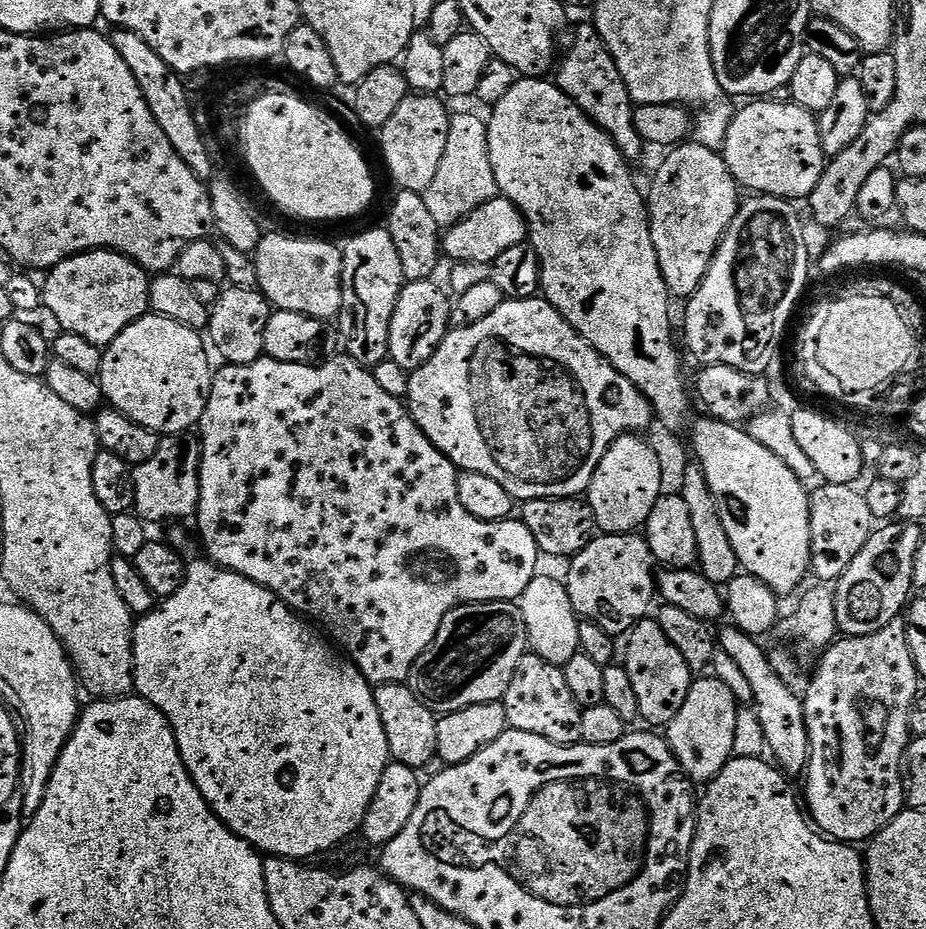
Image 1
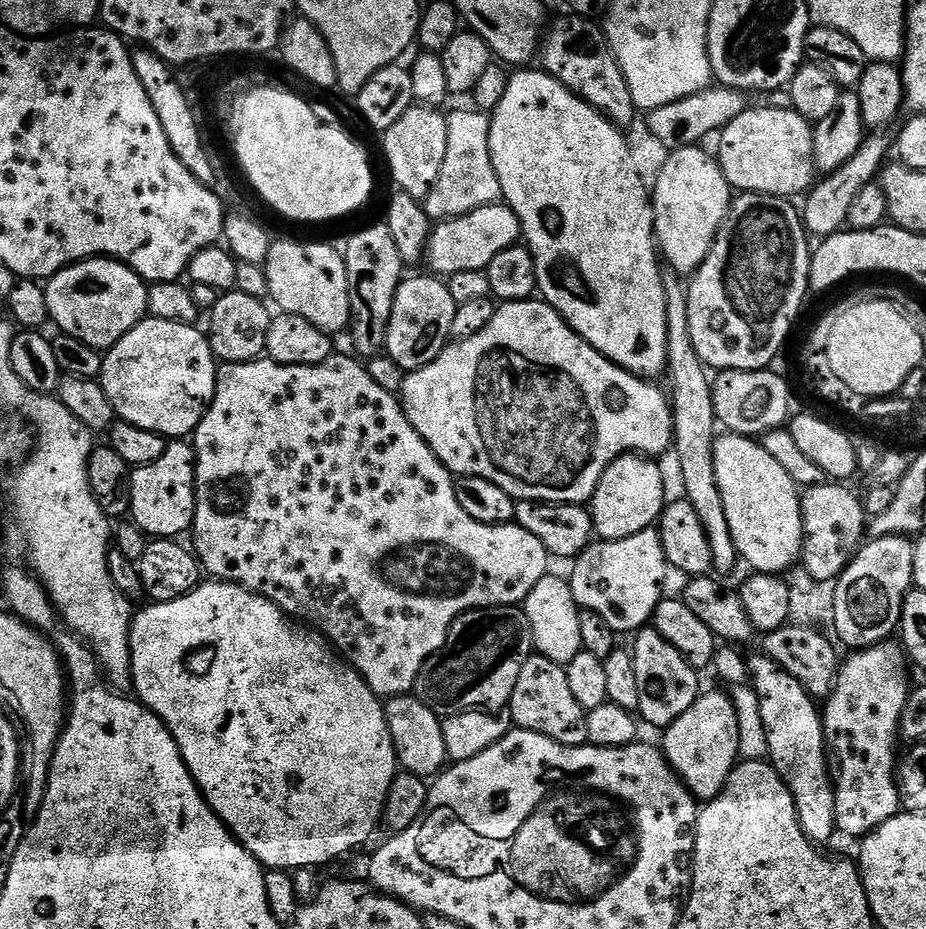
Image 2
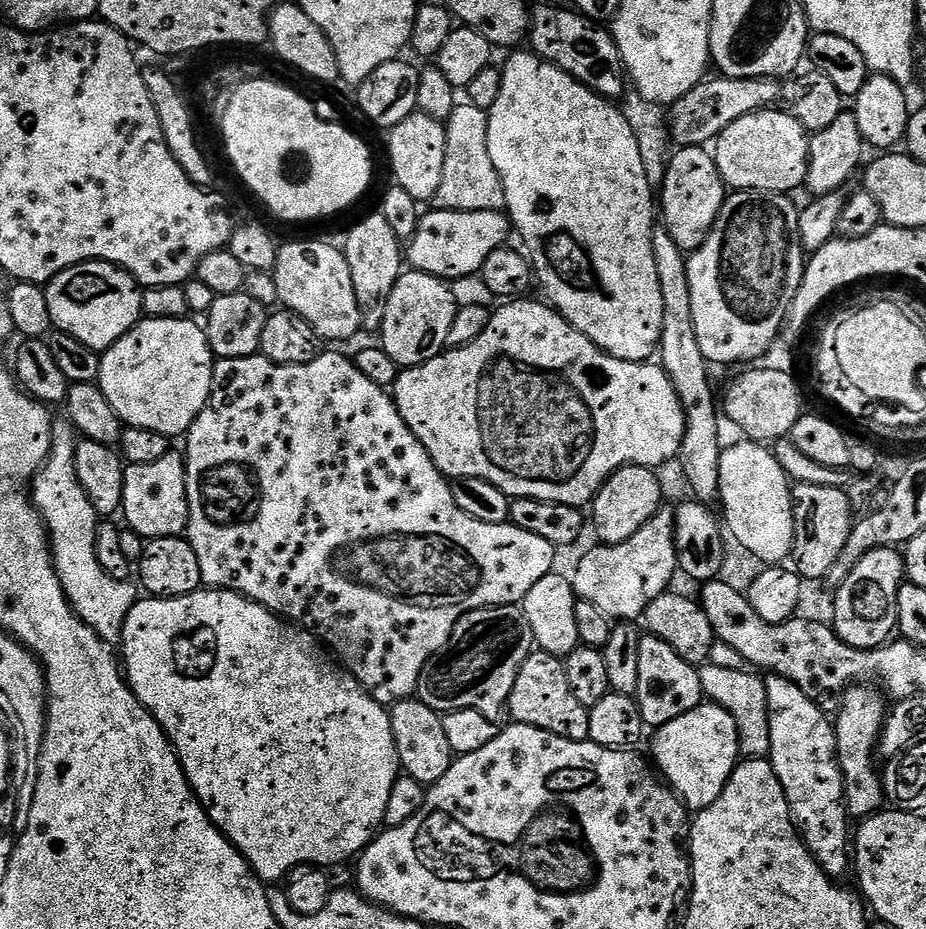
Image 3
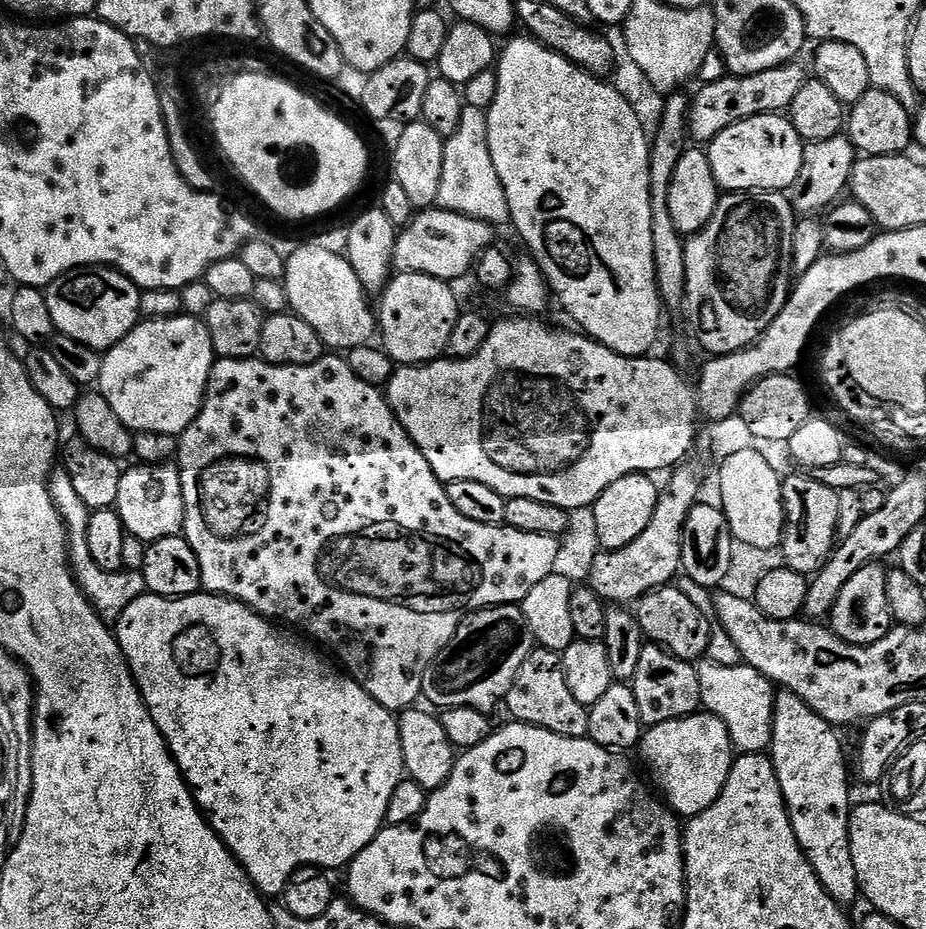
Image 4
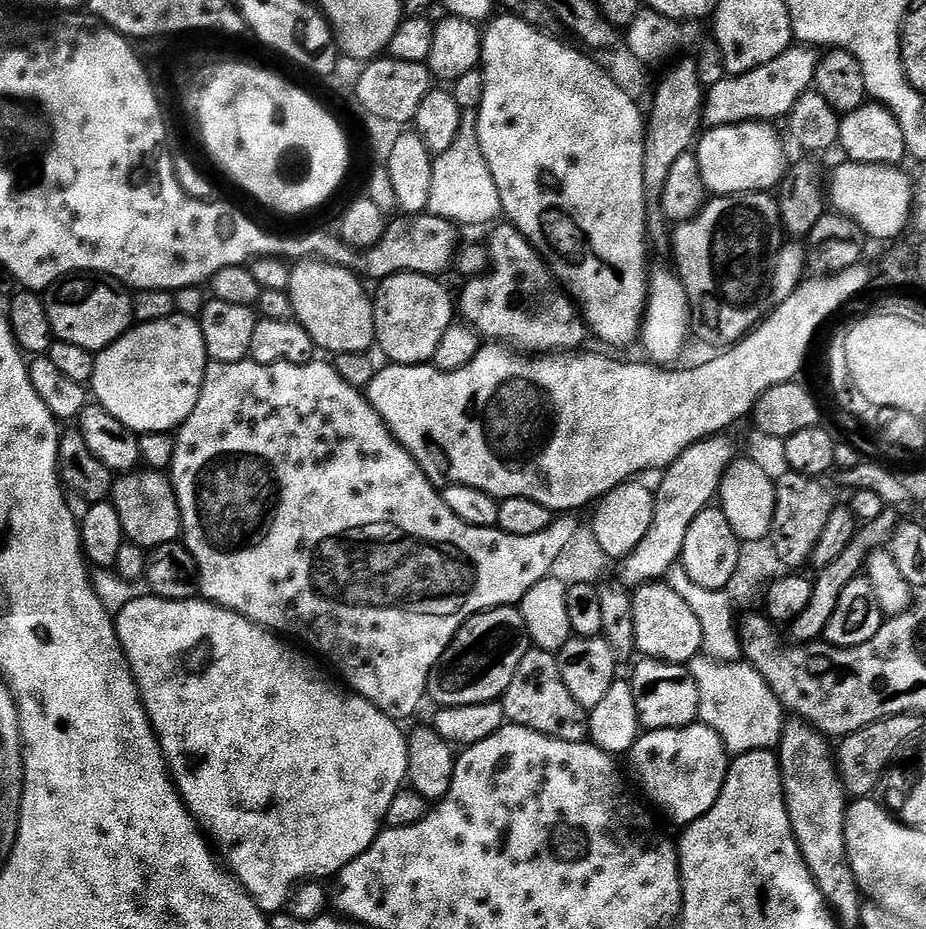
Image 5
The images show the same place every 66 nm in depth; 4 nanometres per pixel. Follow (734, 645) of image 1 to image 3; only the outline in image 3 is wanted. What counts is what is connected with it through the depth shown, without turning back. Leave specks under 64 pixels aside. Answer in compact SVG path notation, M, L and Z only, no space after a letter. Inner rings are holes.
M775 674L764 680L766 686L766 702L770 718L770 750L767 759L772 762L774 774L778 774L778 782L782 782L782 790L786 794L788 809L796 831L800 833L804 845L810 854L820 863L820 869L833 878L849 875L850 872L850 817L848 806L844 803L844 776L840 772L840 760L836 756L836 729L833 721L828 720L825 709L811 700L790 678L782 678Z

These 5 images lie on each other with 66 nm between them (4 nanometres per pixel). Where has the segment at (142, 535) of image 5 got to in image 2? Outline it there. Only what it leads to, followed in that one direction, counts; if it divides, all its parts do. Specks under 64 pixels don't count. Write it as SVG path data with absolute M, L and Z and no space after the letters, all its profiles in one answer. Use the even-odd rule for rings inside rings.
M176 438L168 443L162 458L130 472L130 520L152 538L180 538L191 529L196 513L196 449L187 439Z

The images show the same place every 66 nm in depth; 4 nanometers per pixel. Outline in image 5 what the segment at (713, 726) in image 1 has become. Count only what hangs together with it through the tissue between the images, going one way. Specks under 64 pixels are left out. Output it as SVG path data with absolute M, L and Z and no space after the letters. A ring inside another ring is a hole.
M697 722L685 728L645 731L633 746L630 759L644 792L680 826L702 818L718 802L728 777L730 753L715 728Z

